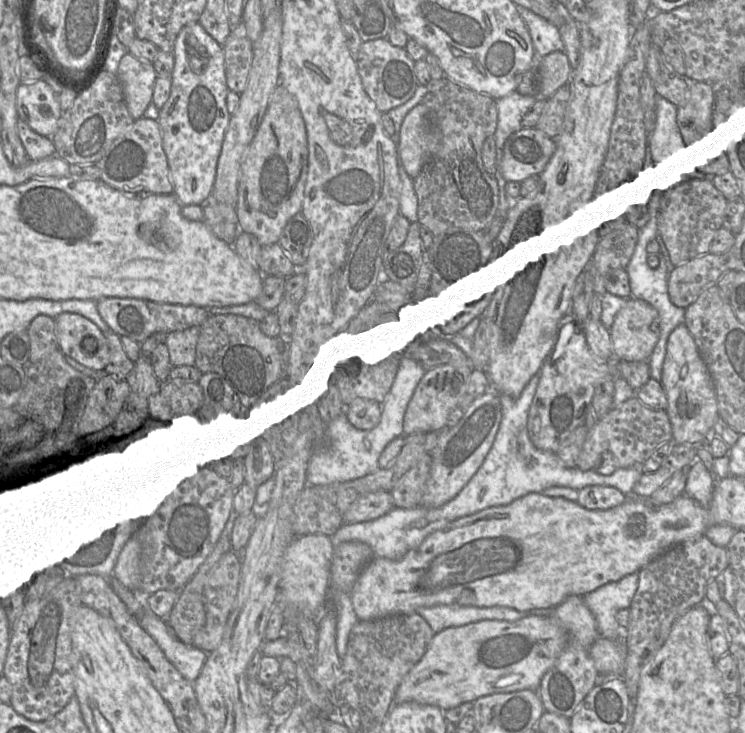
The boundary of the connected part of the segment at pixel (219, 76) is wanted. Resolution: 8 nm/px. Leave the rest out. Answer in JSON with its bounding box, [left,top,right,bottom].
[157,22,230,205]

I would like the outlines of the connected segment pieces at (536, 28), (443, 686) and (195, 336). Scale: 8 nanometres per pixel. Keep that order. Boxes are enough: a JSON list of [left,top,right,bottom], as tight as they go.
[[518,6,565,59],[395,615,568,710],[165,327,200,368]]

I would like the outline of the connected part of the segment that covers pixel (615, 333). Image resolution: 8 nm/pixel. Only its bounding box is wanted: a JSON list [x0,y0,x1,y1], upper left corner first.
[609,297,659,360]

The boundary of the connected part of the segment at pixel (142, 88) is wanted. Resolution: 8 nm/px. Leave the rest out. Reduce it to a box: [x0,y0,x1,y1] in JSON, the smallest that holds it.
[116,52,157,120]

